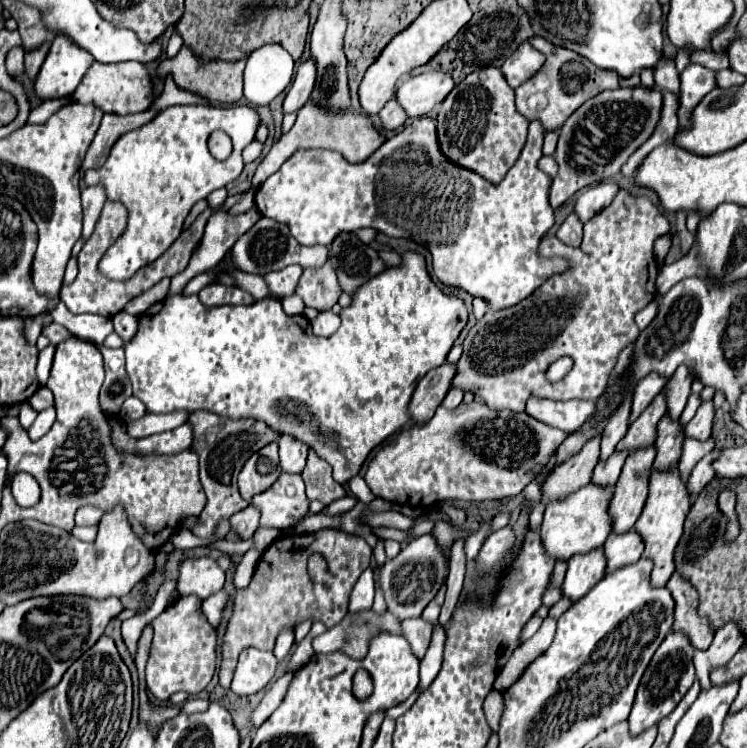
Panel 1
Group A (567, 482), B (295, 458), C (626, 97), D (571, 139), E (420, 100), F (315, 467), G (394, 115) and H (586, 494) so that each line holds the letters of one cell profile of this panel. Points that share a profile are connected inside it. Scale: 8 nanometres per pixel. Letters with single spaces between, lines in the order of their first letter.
A
B
C D
E
F
G
H

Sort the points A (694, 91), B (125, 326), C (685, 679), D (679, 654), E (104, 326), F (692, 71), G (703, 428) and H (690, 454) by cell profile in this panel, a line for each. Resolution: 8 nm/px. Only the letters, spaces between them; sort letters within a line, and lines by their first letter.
A F
B
C D
E
G
H

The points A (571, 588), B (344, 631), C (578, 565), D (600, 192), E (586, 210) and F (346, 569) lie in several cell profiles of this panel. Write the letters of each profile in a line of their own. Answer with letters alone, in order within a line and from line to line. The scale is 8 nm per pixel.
A C
B
D E
F

